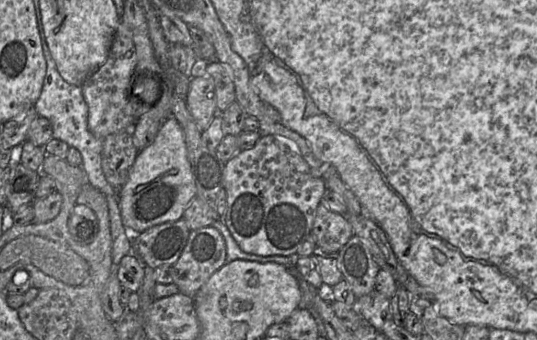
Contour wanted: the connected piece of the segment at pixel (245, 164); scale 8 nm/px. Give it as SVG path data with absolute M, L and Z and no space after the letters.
M272 135L261 136L253 147L237 152L225 164L227 210L222 221L242 251L258 256L297 256L311 234L316 209L326 191L325 181L312 174L315 170L318 169L310 169L299 153Z

